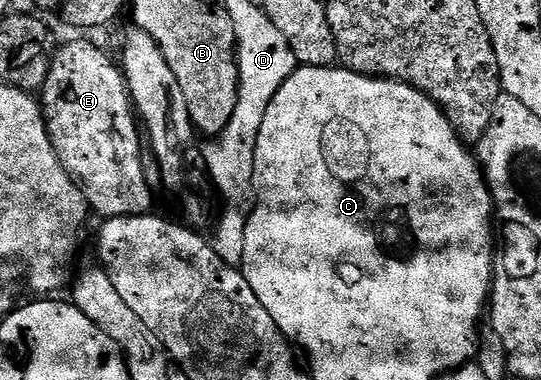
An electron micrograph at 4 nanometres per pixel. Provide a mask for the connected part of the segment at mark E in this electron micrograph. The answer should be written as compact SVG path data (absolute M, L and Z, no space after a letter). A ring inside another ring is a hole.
M78 36L75 42L57 47L48 76L40 91L42 114L46 118L46 131L62 161L62 167L75 179L86 196L87 207L103 219L120 216L149 214L155 191L146 179L147 163L142 162L144 138L140 133L140 122L126 88L126 75L94 42L85 42Z

